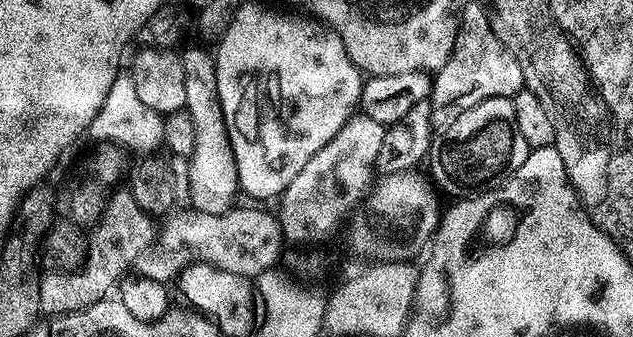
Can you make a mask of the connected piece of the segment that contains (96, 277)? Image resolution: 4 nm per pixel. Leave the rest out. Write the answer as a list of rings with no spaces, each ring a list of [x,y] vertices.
[[[116,189],[109,194],[98,222],[86,235],[86,254],[82,266],[75,271],[50,271],[39,276],[40,310],[45,316],[59,317],[83,311],[105,298],[108,291],[127,271],[136,266],[138,257],[158,240],[158,223],[138,205],[131,190]]]

